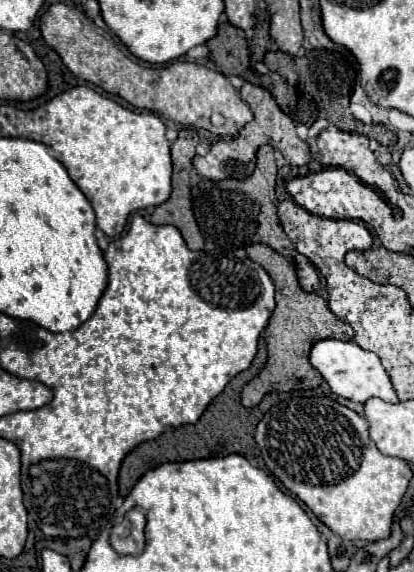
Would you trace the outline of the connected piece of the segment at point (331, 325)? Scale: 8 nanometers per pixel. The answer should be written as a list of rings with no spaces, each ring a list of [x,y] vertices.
[[[255,243],[255,245],[249,245],[245,251],[249,259],[253,259],[255,263],[261,263],[261,267],[269,271],[269,277],[273,279],[273,285],[275,285],[275,301],[277,301],[277,307],[263,331],[267,339],[267,363],[257,377],[261,383],[247,383],[241,393],[241,403],[245,407],[255,407],[269,391],[293,391],[293,389],[319,387],[323,377],[309,363],[311,345],[319,339],[351,341],[353,329],[349,323],[343,323],[339,317],[331,313],[331,309],[327,307],[321,295],[307,293],[301,289],[297,283],[295,267],[285,257],[275,253],[269,245]]]

